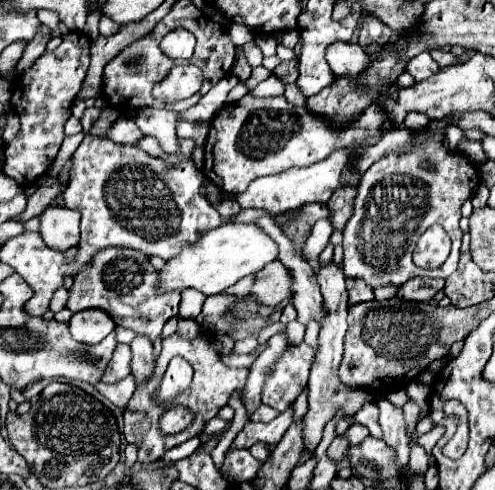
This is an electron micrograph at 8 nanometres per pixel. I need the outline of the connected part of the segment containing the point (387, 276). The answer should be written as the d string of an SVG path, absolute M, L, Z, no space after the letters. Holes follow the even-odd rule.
M428 136L422 144L404 156L390 154L372 164L356 188L352 220L344 226L344 276L360 278L368 286L404 284L416 276L448 278L458 266L462 232L458 228L460 206L478 188L478 168L460 152L454 152L442 138ZM432 224L440 224L452 240L452 250L446 262L438 268L418 268L412 262L414 240Z

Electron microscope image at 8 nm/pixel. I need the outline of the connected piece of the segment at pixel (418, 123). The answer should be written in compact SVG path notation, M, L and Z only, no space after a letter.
M410 112L408 116L406 116L406 120L404 120L404 126L408 126L408 128L422 128L422 126L426 126L428 124L428 118L424 116L424 114L420 114L420 112Z

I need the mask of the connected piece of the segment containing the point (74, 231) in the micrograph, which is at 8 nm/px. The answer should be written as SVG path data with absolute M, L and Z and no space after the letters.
M48 206L40 214L40 234L50 248L66 250L80 240L80 212L60 206Z

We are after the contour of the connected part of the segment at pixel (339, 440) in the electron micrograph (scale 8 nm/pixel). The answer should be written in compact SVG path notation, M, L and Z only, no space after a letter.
M336 436L336 440L330 444L330 448L328 448L326 456L328 456L334 464L338 464L338 462L342 462L342 460L344 460L346 452L348 452L348 440L346 440L346 438L342 438L342 436Z

